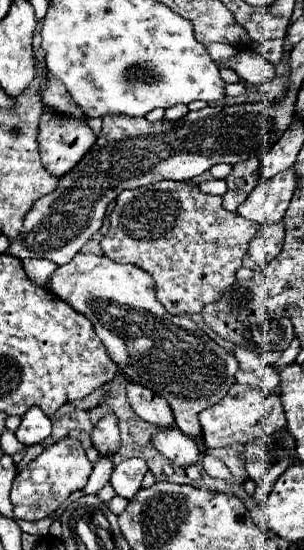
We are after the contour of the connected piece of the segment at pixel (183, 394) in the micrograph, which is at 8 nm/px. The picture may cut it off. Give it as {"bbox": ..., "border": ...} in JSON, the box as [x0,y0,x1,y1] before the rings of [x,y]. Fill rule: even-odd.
{"bbox":[49,252,239,438],"border":[[[79,252],[69,264],[63,264],[53,272],[49,288],[63,302],[67,302],[93,322],[97,336],[103,340],[107,354],[111,354],[111,358],[117,362],[121,374],[163,396],[173,410],[175,426],[179,430],[183,430],[191,438],[201,436],[201,424],[197,418],[199,412],[207,406],[213,406],[213,402],[219,402],[235,382],[235,370],[239,364],[235,362],[233,354],[213,342],[193,320],[169,314],[155,298],[153,278],[133,264],[117,264],[105,256]]]}

